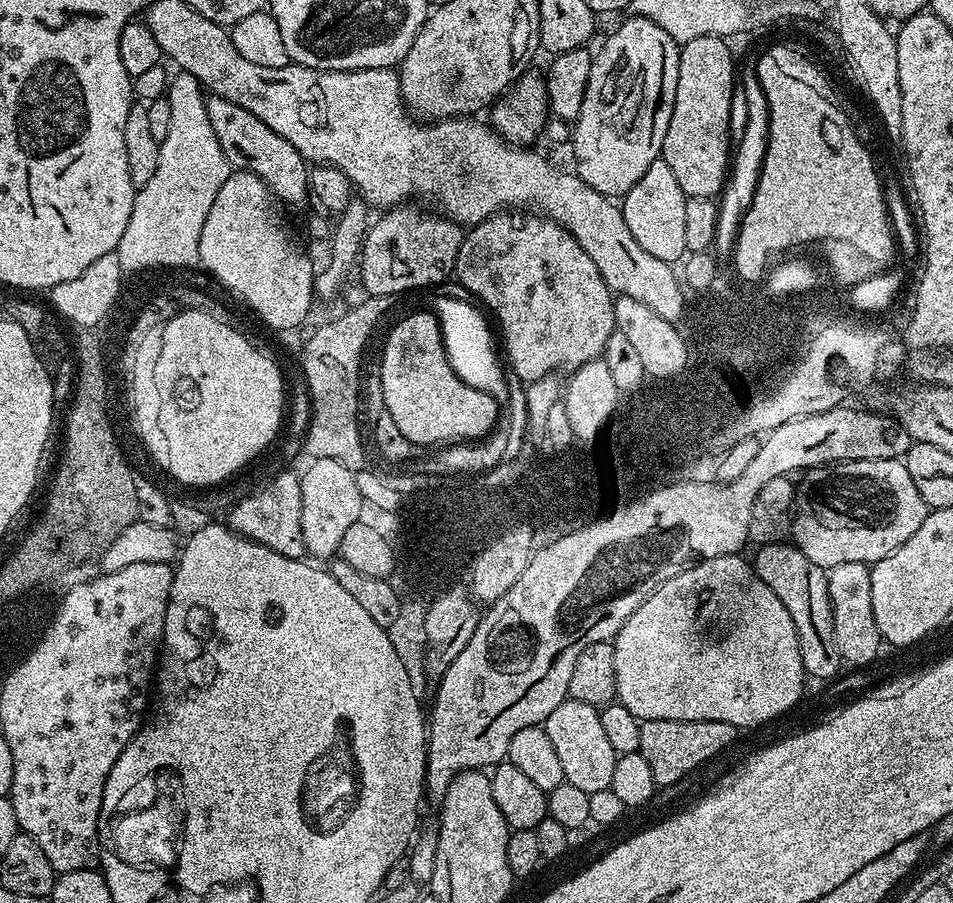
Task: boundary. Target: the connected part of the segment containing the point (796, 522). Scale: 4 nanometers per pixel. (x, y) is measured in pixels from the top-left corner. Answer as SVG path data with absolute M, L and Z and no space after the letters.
M903 459L813 468L804 478L798 484L804 501L795 505L790 536L810 562L825 570L838 566L838 562L877 564L898 550L898 546L922 526L930 511L922 494L918 494L918 486L914 486Z

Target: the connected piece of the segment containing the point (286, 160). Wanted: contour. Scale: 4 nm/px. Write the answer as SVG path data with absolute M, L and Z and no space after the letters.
M221 96L207 97L206 114L210 114L210 126L214 126L214 138L218 138L218 146L222 146L224 159L233 169L245 168L262 178L281 205L300 204L304 199L309 199L310 189L306 179L309 165L304 156L298 154L286 138L282 138L282 134L276 134L270 126L266 126L266 122L262 122L262 118L250 114L250 110L244 110Z

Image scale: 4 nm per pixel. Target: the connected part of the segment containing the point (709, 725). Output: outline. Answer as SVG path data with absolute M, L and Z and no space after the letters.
M646 720L641 723L640 729L640 753L650 765L650 774L654 774L654 782L660 790L686 779L695 768L702 767L707 760L726 751L738 736L738 729L730 726L730 722L709 720Z

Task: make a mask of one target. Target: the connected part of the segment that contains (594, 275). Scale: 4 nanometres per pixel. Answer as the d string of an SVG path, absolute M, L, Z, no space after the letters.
M501 210L494 216L489 216L480 224L473 224L467 229L466 235L461 239L460 249L456 255L456 270L454 273L455 279L460 279L460 284L469 292L469 297L477 296L479 303L496 315L496 320L500 323L500 334L498 336L504 339L504 352L508 355L506 364L516 371L516 376L523 382L531 382L542 378L549 374L559 373L559 368L565 368L565 373L571 374L580 368L586 362L591 360L599 360L603 357L604 347L610 338L610 334L617 331L616 319L614 318L614 306L616 301L614 293L608 287L608 283L602 278L602 274L598 270L598 266L594 266L594 262L590 258L590 254L586 254L586 250L582 250L582 246L578 246L578 242L570 233L568 233L561 224L556 224L548 217L539 214L525 214L520 210Z

